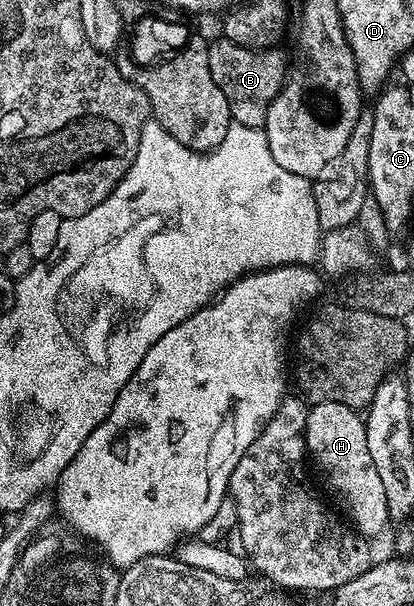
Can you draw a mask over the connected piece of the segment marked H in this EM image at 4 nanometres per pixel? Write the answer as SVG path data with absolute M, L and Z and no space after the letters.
M324 402L315 404L306 414L306 451L309 459L322 467L326 475L326 484L338 495L340 503L346 507L349 523L367 538L375 538L391 523L388 514L388 498L384 494L384 481L380 479L380 470L376 470L376 462L368 451L368 434L366 421L355 409L344 406L340 402Z

